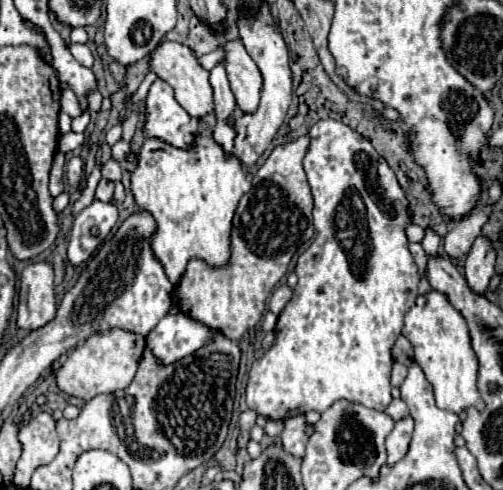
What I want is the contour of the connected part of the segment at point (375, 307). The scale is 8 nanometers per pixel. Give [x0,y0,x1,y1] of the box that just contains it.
[246,119,420,419]

